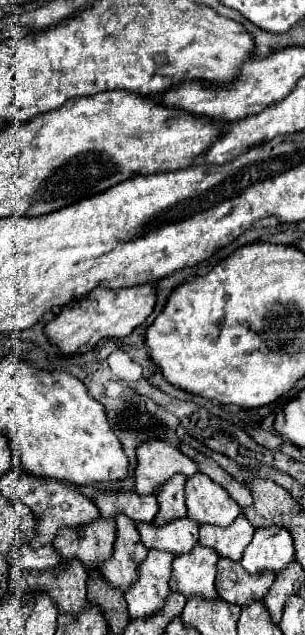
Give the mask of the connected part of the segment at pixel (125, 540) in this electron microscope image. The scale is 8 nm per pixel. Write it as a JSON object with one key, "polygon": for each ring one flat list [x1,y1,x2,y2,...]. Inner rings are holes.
{"polygon":[[117,514,115,522,117,522,117,542,113,546,111,558,107,558,101,570,105,578,111,582,111,586,121,588,125,592,135,582,139,562,145,560,147,548,143,546,137,534,137,526,129,516]]}

